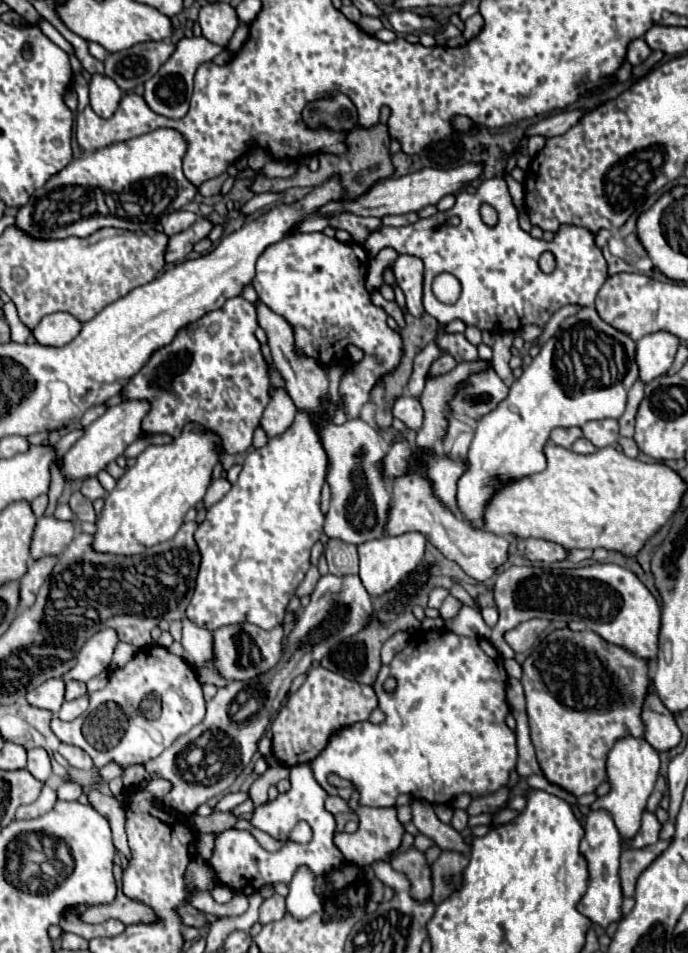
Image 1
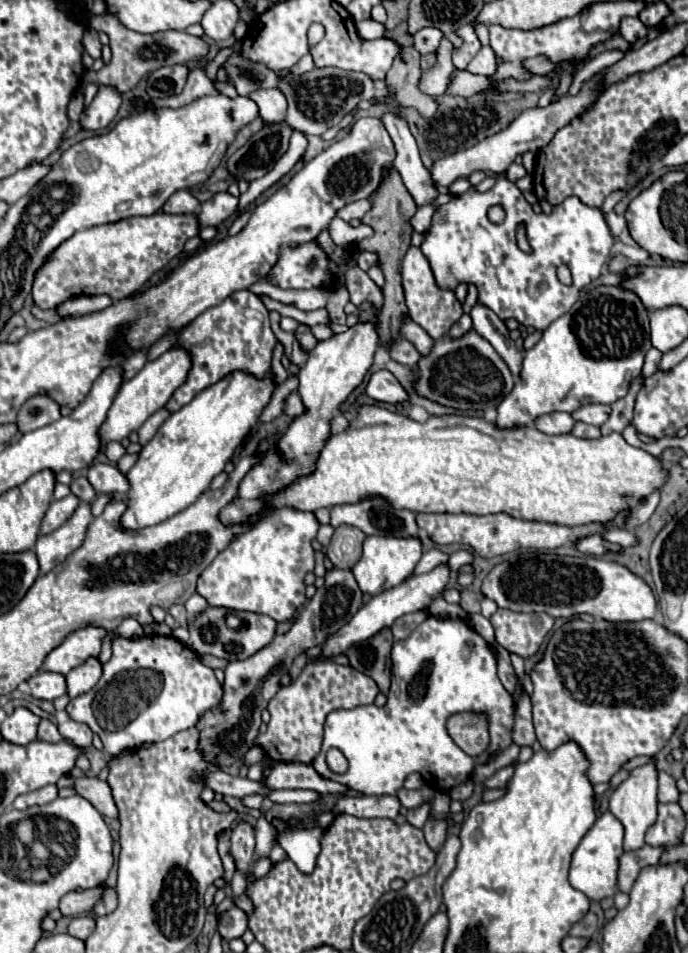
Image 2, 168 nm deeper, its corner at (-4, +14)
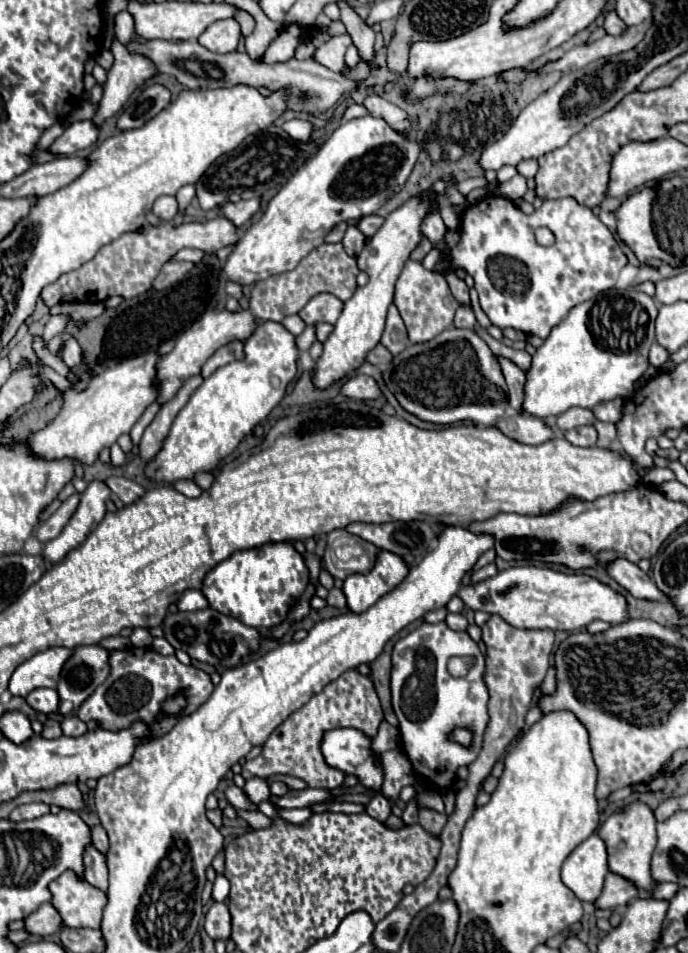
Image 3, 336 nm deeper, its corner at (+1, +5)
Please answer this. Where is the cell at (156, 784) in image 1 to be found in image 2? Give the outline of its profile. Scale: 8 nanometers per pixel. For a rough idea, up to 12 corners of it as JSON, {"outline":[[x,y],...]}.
{"outline":[[211,772],[205,782],[217,794],[243,798],[271,794],[263,780]]}

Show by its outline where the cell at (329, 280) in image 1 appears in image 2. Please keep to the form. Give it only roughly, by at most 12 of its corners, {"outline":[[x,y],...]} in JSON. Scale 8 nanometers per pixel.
{"outline":[[315,242],[283,248],[269,276],[279,288],[333,284]]}

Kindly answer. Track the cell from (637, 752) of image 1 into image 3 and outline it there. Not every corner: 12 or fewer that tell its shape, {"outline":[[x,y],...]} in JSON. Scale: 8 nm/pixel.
{"outline":[[644,801],[618,807],[598,829],[610,871],[652,883],[656,819]]}

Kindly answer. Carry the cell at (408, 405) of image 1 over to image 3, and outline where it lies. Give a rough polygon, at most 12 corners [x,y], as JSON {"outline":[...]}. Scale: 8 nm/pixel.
{"outline":[[352,375],[342,393],[356,401],[382,397],[378,383],[368,375]]}

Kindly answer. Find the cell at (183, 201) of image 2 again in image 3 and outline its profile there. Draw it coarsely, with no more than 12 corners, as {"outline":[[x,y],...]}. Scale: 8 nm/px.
{"outline":[[158,197],[152,213],[172,221],[178,213],[176,197]]}

